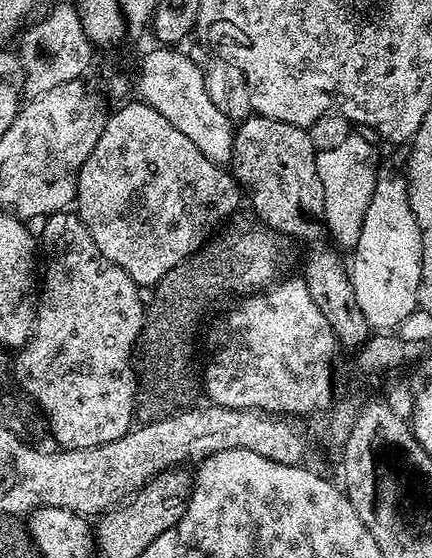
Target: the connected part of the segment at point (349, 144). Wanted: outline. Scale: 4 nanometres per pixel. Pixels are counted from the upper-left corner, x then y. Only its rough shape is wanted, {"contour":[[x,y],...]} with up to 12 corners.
{"contour":[[346,136],[318,152],[324,223],[339,249],[358,244],[377,150]]}

